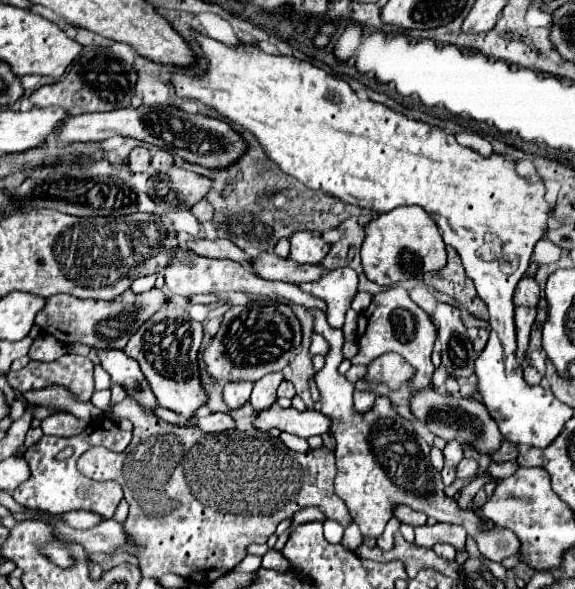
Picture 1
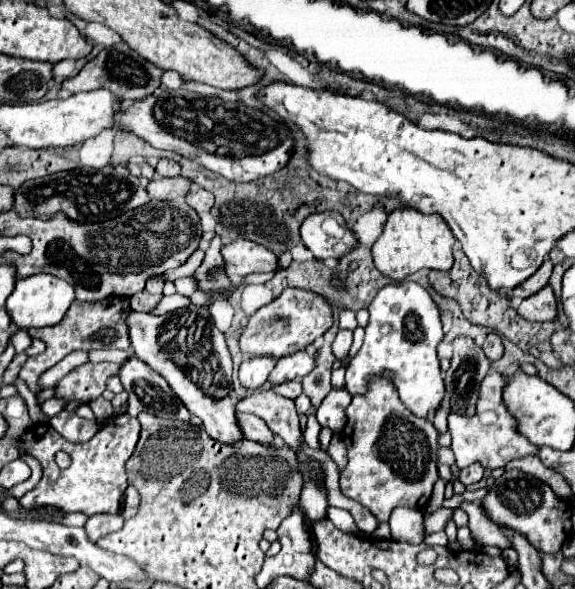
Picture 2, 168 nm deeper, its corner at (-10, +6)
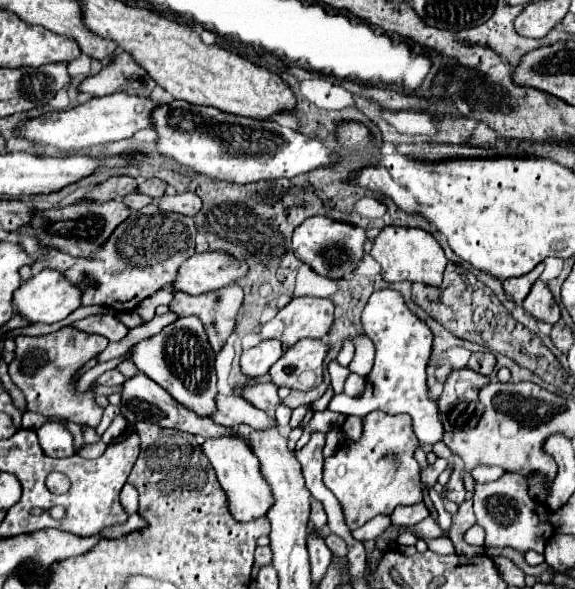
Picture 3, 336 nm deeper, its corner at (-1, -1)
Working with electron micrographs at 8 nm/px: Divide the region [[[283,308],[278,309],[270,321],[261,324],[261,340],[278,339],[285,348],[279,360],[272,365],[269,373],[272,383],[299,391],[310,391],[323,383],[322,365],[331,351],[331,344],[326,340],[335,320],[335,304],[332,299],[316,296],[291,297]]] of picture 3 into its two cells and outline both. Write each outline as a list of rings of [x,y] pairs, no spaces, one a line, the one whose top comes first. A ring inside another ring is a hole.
[[[316,296],[291,297],[283,308],[278,309],[270,321],[261,324],[261,340],[278,339],[283,348],[288,349],[302,339],[326,339],[335,320],[335,304],[332,299]]]
[[[302,339],[293,344],[279,360],[272,365],[269,373],[272,383],[299,391],[310,391],[323,383],[322,365],[331,351],[326,339]]]

